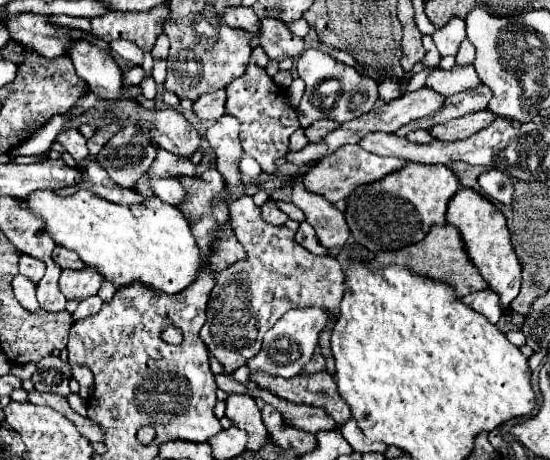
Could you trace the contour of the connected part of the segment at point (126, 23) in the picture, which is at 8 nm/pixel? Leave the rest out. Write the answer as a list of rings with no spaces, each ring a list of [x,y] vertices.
[[[161,4],[149,12],[129,12],[117,14],[109,12],[105,16],[91,18],[91,30],[95,36],[107,42],[107,38],[125,38],[151,50],[157,36],[163,32],[163,22],[169,16],[169,6]]]

